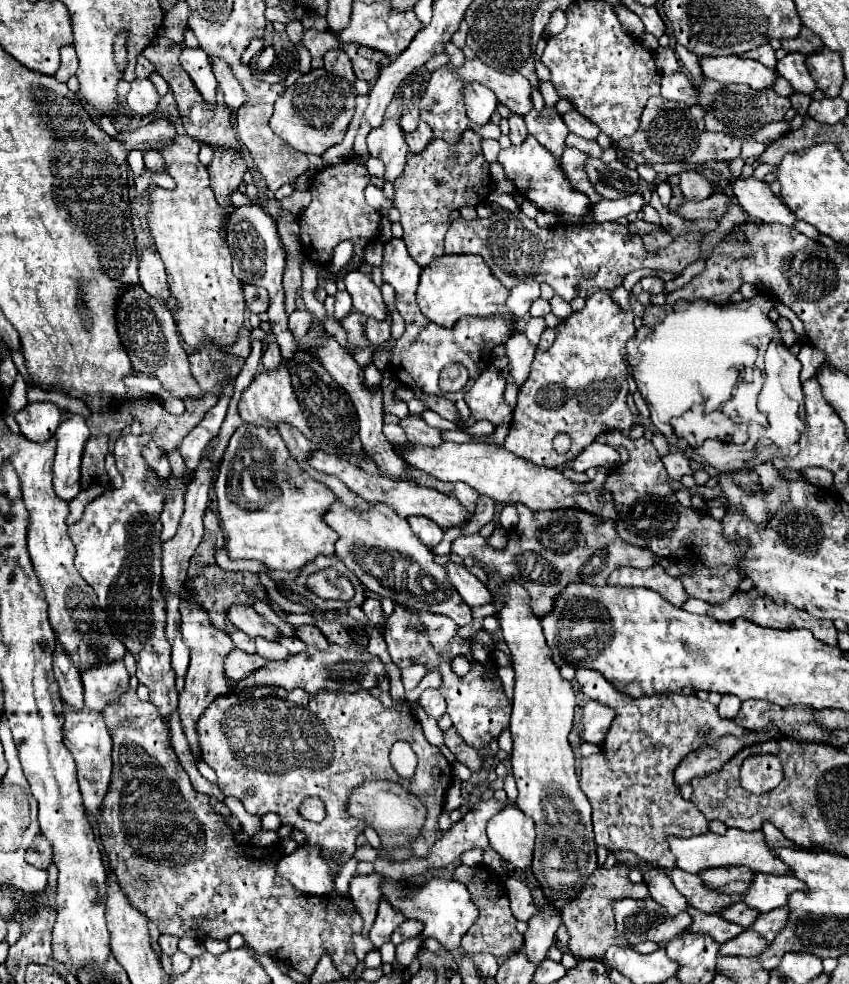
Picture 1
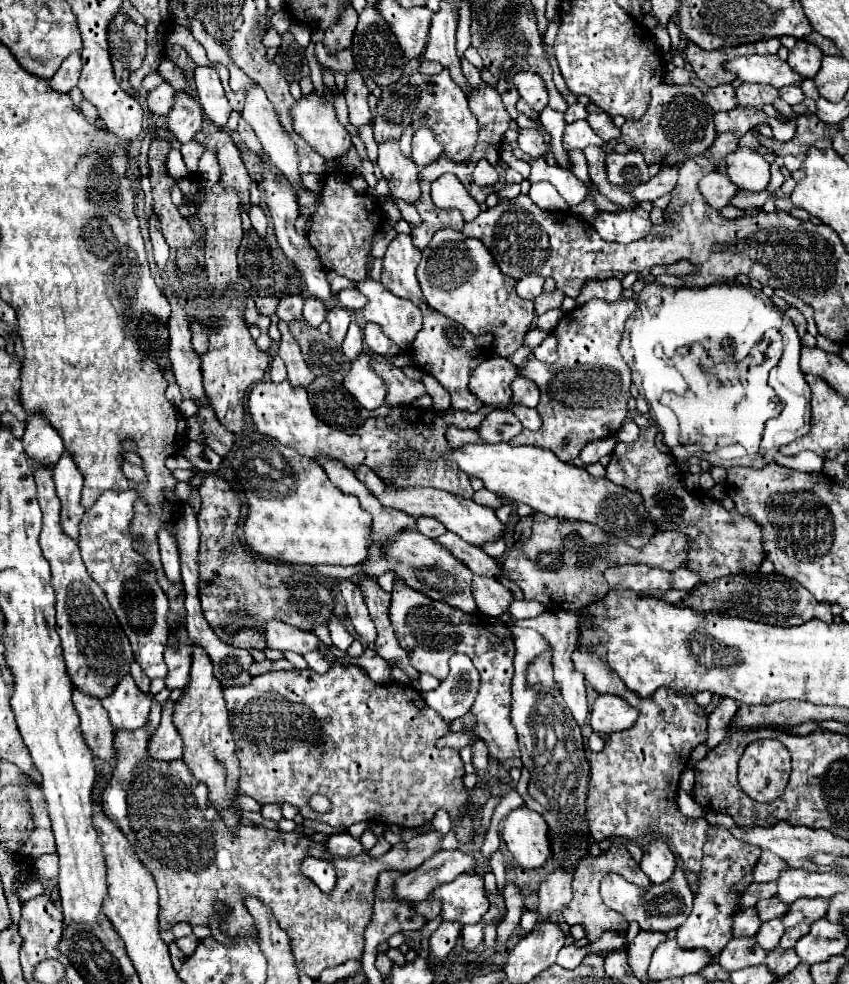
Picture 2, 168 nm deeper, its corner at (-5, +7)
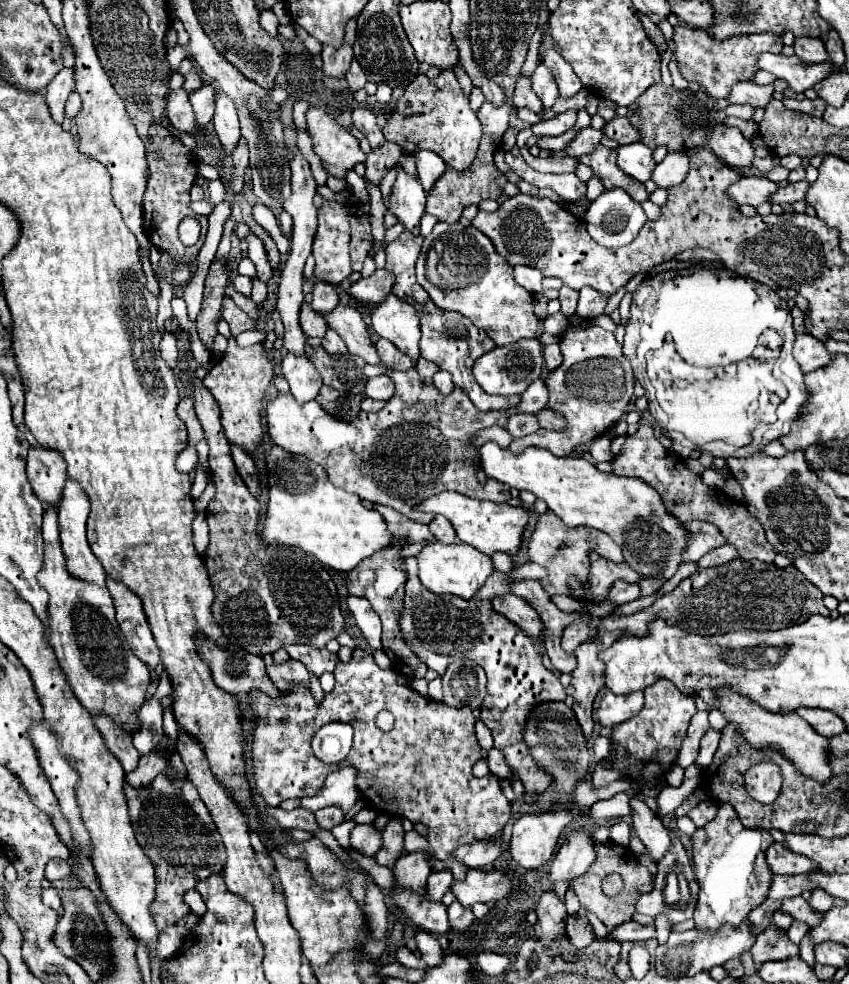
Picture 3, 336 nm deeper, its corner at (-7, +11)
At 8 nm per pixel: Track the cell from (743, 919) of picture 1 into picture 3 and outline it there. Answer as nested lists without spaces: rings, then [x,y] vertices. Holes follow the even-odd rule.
[[[794,896],[794,898],[784,898],[782,900],[782,908],[784,914],[790,914],[794,920],[804,922],[808,926],[814,926],[814,922],[818,922],[818,918],[822,918],[822,914],[816,914],[814,918],[814,910],[810,910],[808,902],[802,896]]]

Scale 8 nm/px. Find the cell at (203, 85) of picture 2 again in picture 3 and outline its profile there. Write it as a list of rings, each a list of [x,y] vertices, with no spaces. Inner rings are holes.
[[[216,86],[216,112],[214,112],[212,122],[214,122],[214,130],[216,130],[218,138],[220,138],[220,144],[230,154],[238,144],[240,124],[238,124],[234,102],[218,86]]]

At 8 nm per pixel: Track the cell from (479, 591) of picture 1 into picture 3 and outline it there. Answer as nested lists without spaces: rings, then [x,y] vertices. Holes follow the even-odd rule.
[[[504,594],[504,596],[494,596],[490,602],[498,614],[510,618],[510,622],[520,626],[526,634],[530,634],[532,638],[540,636],[540,618],[536,610],[528,606],[526,600],[514,594]]]

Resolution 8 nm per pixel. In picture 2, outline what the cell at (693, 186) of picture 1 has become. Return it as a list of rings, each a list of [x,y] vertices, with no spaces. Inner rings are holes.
[[[712,172],[702,178],[700,192],[712,208],[722,210],[724,206],[728,206],[732,202],[732,198],[740,192],[740,188],[736,188],[726,174]]]

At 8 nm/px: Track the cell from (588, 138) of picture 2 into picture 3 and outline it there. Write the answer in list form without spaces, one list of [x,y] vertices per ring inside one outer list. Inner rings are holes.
[[[572,126],[572,128],[568,128],[564,134],[560,134],[560,136],[544,136],[544,138],[540,138],[538,140],[538,146],[542,148],[542,150],[554,150],[554,152],[560,152],[560,150],[564,150],[574,138],[576,138],[576,134],[578,134],[580,130],[576,128],[576,126]]]

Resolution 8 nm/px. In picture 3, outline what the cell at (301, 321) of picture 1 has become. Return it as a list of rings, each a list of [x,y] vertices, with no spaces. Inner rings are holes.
[[[318,282],[314,286],[314,290],[312,290],[312,308],[318,314],[326,316],[336,306],[338,306],[338,292],[336,292],[336,288],[330,286],[330,284],[326,284],[326,282]]]

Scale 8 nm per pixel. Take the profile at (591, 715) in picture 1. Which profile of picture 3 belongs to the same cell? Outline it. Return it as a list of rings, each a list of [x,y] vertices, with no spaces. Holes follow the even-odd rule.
[[[606,692],[600,708],[598,708],[598,722],[602,726],[618,726],[626,720],[630,720],[632,716],[636,716],[644,706],[644,694],[642,692],[634,692],[628,696],[618,696],[614,692]]]

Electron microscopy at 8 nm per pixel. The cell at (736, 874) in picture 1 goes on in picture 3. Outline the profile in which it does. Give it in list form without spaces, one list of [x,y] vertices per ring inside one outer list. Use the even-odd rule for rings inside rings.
[[[774,842],[768,850],[766,850],[766,858],[770,864],[772,874],[782,874],[782,876],[796,876],[796,874],[806,874],[816,870],[818,866],[814,866],[814,862],[810,862],[806,856],[794,854],[790,850],[786,850],[782,844]]]

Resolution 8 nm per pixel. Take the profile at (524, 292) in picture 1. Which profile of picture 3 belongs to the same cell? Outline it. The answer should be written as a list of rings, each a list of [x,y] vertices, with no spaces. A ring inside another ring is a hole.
[[[514,266],[514,276],[516,276],[516,282],[522,288],[526,288],[530,294],[542,292],[542,274],[532,266]]]

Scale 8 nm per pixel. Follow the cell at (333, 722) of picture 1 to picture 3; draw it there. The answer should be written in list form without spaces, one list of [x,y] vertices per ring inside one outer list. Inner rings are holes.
[[[360,648],[354,650],[350,662],[338,662],[338,664],[336,664],[334,676],[336,676],[336,686],[334,686],[334,690],[332,690],[330,694],[326,694],[326,696],[322,698],[322,702],[316,702],[316,698],[312,696],[310,688],[306,688],[306,686],[302,686],[302,684],[290,684],[290,688],[288,688],[286,692],[280,692],[278,698],[270,698],[268,694],[264,694],[262,690],[256,690],[256,688],[246,694],[246,696],[248,696],[248,706],[250,706],[252,714],[256,716],[256,720],[254,720],[254,734],[252,734],[252,766],[254,766],[254,768],[252,768],[252,778],[254,778],[254,788],[256,788],[256,792],[266,800],[266,804],[278,806],[282,800],[288,800],[288,798],[304,798],[304,796],[314,796],[314,794],[318,794],[318,792],[322,790],[324,780],[326,780],[328,774],[332,774],[334,770],[340,770],[340,768],[344,768],[344,766],[352,766],[352,768],[358,770],[356,788],[358,788],[358,792],[360,792],[362,802],[364,802],[368,808],[374,808],[374,810],[378,810],[378,812],[384,812],[384,814],[390,814],[390,816],[398,816],[398,818],[408,818],[412,824],[416,824],[416,822],[426,824],[426,826],[428,826],[428,840],[432,842],[432,844],[430,844],[430,852],[432,852],[432,854],[438,854],[442,860],[446,860],[446,866],[450,868],[450,872],[454,874],[454,878],[462,878],[462,874],[466,872],[466,866],[458,866],[458,862],[450,862],[450,854],[454,852],[454,848],[458,848],[460,844],[484,842],[484,840],[500,834],[502,828],[504,828],[504,824],[506,824],[508,818],[510,818],[510,812],[512,812],[512,804],[510,804],[510,802],[506,800],[506,796],[502,794],[500,782],[496,782],[496,776],[494,776],[494,774],[488,774],[488,776],[484,776],[484,778],[474,778],[474,776],[472,776],[472,766],[480,760],[480,746],[478,746],[476,734],[474,734],[474,722],[476,722],[476,718],[474,718],[472,710],[470,710],[468,706],[464,706],[464,708],[450,708],[450,706],[446,706],[446,704],[438,704],[438,702],[434,702],[434,700],[428,698],[428,696],[420,696],[420,694],[418,694],[416,690],[412,690],[410,686],[398,684],[398,674],[394,674],[394,670],[390,670],[390,668],[388,668],[388,670],[382,670],[382,668],[374,662],[372,654],[366,654],[366,652],[360,650]],[[382,710],[392,712],[394,718],[396,718],[396,724],[394,724],[394,728],[392,728],[390,732],[382,732],[382,730],[376,726],[376,714],[382,712]],[[326,722],[348,722],[348,724],[354,726],[354,744],[352,744],[352,750],[350,750],[350,754],[348,754],[342,762],[338,762],[338,764],[326,764],[326,762],[318,760],[318,758],[314,756],[314,752],[312,752],[312,746],[310,746],[312,736],[314,736]]]

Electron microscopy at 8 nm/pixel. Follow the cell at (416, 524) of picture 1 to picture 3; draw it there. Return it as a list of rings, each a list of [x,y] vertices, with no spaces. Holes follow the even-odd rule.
[[[436,516],[428,526],[430,526],[432,534],[434,534],[442,544],[454,544],[454,542],[458,542],[452,524],[450,524],[444,516]]]

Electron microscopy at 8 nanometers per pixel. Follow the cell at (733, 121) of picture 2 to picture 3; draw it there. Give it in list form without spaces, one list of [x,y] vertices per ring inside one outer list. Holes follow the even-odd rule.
[[[730,104],[724,112],[726,112],[726,116],[736,116],[736,118],[742,118],[742,120],[752,120],[752,116],[754,116],[754,108],[748,106],[748,104],[742,104],[742,106]]]

